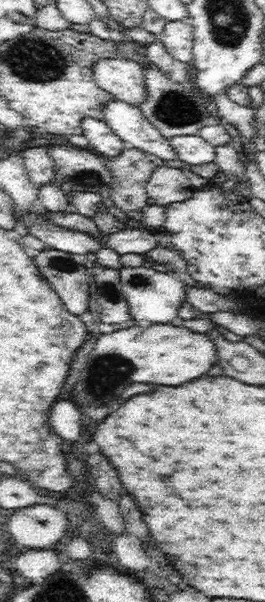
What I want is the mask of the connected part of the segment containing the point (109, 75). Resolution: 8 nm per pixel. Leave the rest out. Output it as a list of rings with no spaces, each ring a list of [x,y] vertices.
[[[100,58],[94,64],[94,78],[100,88],[126,104],[139,107],[146,98],[144,67],[134,60]]]

